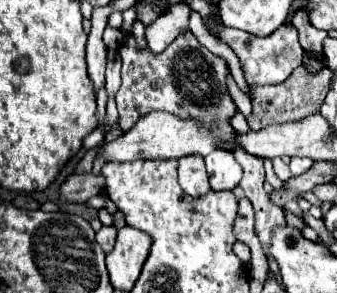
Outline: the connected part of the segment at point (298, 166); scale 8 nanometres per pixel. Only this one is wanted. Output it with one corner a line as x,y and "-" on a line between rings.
294,158
292,162
290,162
290,170
292,170
293,176
298,176
304,174
310,166
312,166
314,162
310,160
310,158

